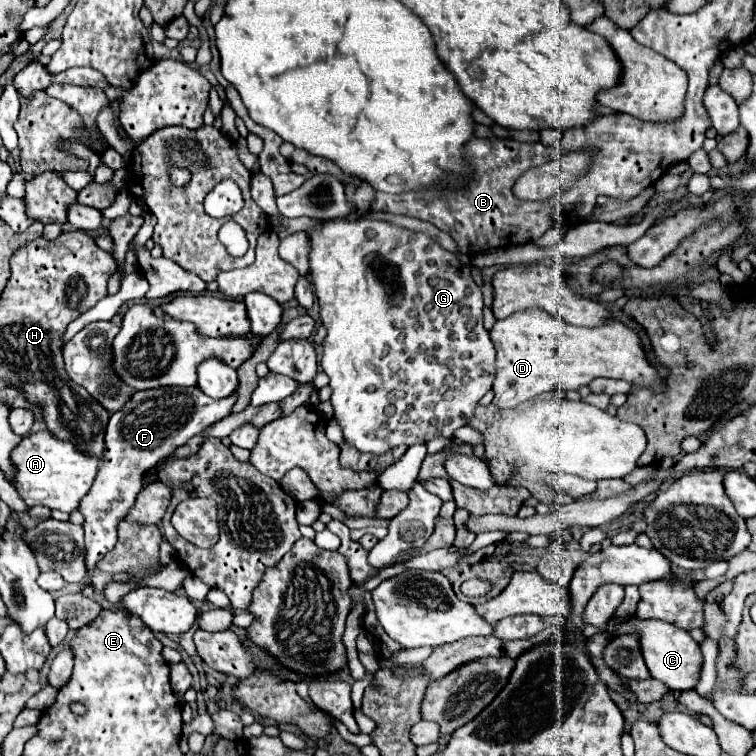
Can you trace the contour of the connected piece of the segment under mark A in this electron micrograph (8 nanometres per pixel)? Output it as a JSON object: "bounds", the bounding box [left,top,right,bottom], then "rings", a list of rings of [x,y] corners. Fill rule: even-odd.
{"bounds":[11,430,99,514],"rings":[[[47,430],[25,436],[13,448],[11,462],[15,468],[13,486],[29,508],[41,504],[47,508],[57,508],[67,514],[75,510],[81,496],[89,492],[99,470],[99,460],[95,456],[85,456],[77,452],[71,442],[61,442],[53,438]]]}

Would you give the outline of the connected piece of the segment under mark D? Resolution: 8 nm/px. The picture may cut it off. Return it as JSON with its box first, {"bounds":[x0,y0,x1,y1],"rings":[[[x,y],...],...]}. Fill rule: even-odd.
{"bounds":[489,312,663,408],"rings":[[[517,312],[497,320],[489,330],[497,350],[497,378],[493,382],[493,404],[499,408],[515,408],[521,402],[549,390],[577,390],[593,378],[619,378],[651,390],[663,388],[663,378],[645,360],[641,340],[619,320],[605,320],[595,328],[579,328],[549,316],[547,312]]]}

